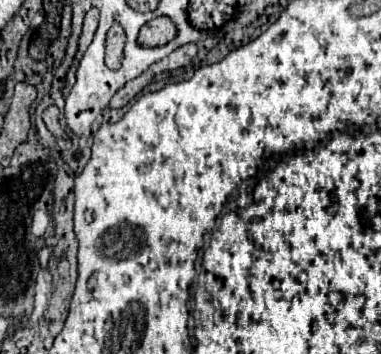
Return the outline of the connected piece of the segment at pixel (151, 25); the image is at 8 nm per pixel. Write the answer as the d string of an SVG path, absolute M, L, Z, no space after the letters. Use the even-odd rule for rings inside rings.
M158 16L158 18L154 18L142 26L142 30L138 34L138 44L150 46L150 48L164 46L170 40L174 40L176 34L178 34L178 28L174 26L174 22L166 16Z

